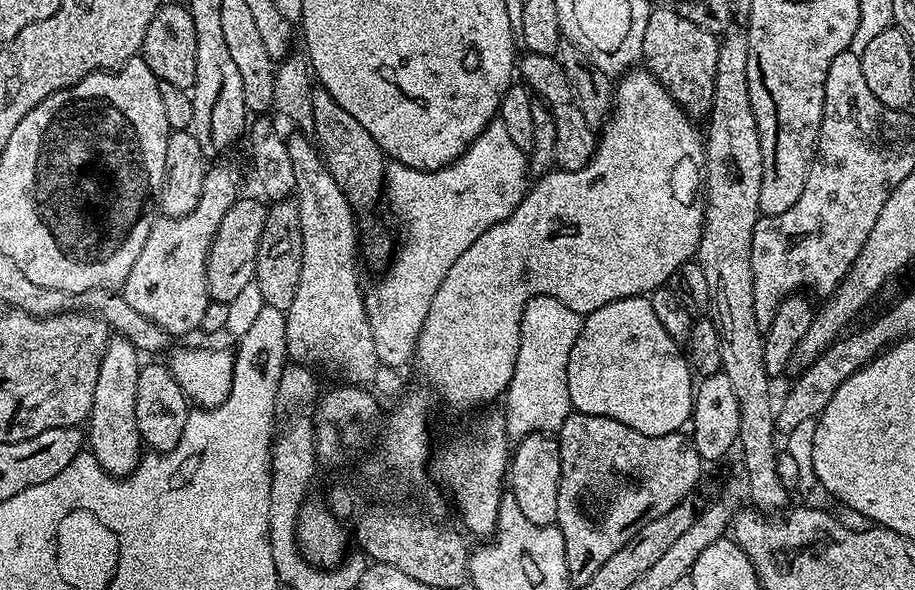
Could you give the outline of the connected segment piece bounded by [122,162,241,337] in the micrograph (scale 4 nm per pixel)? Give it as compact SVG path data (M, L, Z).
M216 162L209 167L206 178L202 182L202 198L198 198L198 206L185 216L166 216L153 219L152 229L146 238L146 246L142 246L142 254L138 254L138 262L130 270L126 282L122 285L122 294L138 314L150 318L150 322L158 322L162 330L173 337L184 336L187 332L196 332L202 322L202 316L210 301L208 283L206 282L206 262L212 239L218 234L218 225L226 218L226 210L241 195L240 176L228 164Z

